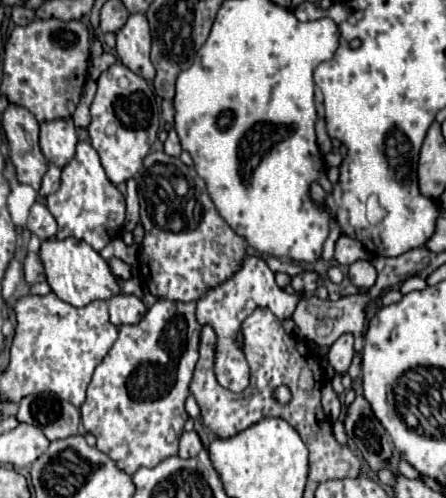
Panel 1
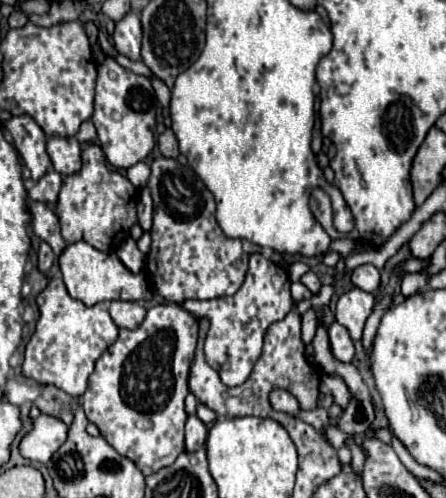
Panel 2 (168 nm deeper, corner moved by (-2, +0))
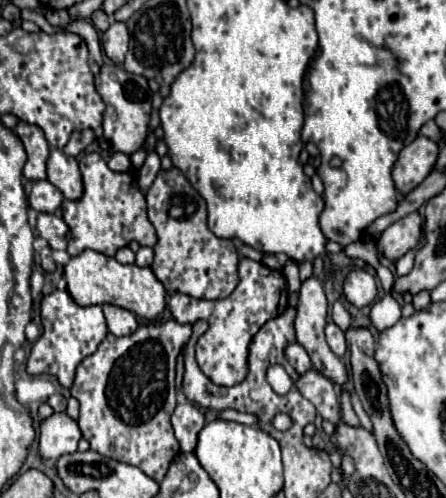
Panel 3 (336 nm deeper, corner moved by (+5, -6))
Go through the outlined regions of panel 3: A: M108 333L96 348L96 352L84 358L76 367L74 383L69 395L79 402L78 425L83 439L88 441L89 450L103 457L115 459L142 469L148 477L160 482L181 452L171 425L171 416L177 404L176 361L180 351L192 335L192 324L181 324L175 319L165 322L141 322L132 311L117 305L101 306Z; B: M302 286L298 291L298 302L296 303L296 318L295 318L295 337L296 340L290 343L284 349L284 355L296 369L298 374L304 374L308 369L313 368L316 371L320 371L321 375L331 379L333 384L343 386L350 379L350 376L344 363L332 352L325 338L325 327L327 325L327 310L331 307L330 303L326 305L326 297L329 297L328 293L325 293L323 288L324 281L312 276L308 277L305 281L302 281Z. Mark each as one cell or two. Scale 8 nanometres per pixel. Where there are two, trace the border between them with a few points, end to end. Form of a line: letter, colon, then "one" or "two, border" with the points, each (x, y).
A: two, border (141, 322), (129, 334), (117, 336), (108, 332)
B: two, border (295, 342), (305, 350), (312, 367)

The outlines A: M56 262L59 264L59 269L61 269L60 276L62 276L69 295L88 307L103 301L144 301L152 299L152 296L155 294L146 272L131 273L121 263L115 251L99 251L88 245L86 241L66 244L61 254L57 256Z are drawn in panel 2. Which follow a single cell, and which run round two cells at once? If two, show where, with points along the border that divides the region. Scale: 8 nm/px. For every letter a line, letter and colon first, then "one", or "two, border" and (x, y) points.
A: one

